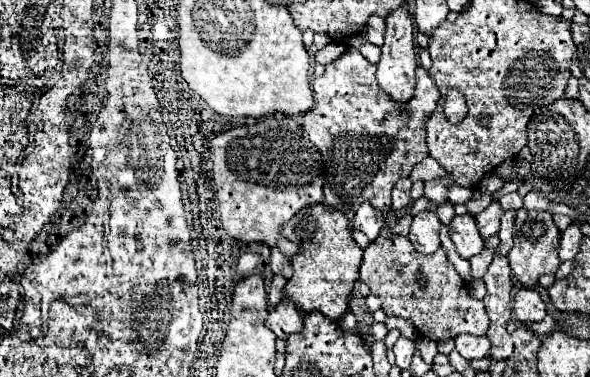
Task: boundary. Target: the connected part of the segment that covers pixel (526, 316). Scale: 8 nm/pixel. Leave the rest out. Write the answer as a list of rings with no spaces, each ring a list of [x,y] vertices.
[[[520,289],[514,297],[514,317],[520,323],[534,323],[542,321],[546,315],[546,305],[538,291],[534,289]]]

